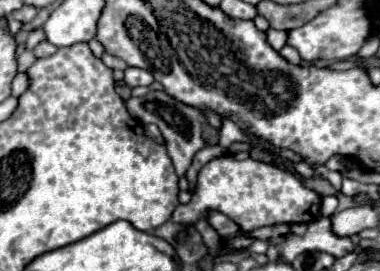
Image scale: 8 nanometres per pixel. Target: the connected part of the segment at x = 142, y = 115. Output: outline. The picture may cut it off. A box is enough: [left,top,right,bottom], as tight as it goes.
[126,91,208,177]

